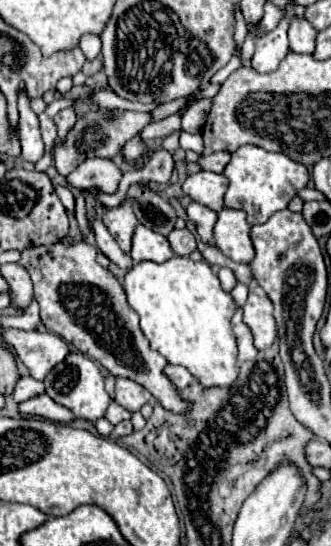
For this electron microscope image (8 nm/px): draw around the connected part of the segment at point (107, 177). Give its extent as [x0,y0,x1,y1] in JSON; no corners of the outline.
[66,158,122,194]

